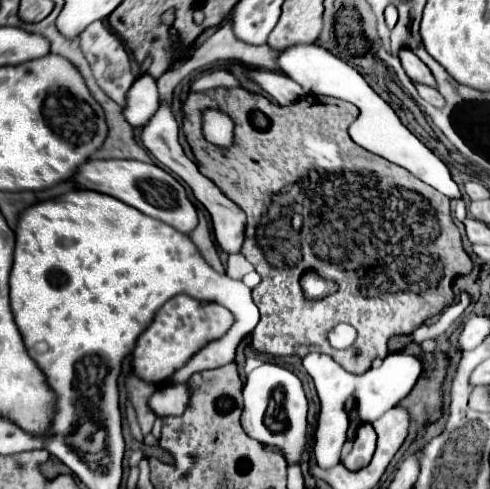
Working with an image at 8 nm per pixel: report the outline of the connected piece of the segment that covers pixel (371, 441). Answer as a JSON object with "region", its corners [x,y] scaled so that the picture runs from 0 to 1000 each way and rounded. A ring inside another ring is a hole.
{"region":[[[741,865],[733,877],[729,877],[729,890],[724,890],[724,906],[720,906],[720,918],[716,926],[700,939],[700,951],[712,959],[712,963],[733,963],[737,955],[753,951],[761,926],[765,926],[765,906],[769,906],[769,890],[761,881],[761,873],[753,865]]]}

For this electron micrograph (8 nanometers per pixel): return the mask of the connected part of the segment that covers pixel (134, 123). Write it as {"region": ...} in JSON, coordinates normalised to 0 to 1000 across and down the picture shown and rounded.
{"region":[[[304,149],[288,153],[259,190],[257,247],[271,262],[288,262],[320,227],[320,166]]]}

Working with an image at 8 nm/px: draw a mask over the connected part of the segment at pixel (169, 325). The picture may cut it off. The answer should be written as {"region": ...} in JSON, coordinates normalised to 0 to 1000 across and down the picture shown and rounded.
{"region":[[[361,603],[345,611],[316,644],[312,661],[284,685],[276,714],[267,722],[271,763],[312,787],[345,783],[345,775],[378,751],[378,742],[410,714],[418,701],[447,693],[480,661],[476,640],[447,620],[410,620],[386,603]]]}

